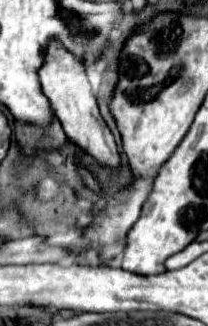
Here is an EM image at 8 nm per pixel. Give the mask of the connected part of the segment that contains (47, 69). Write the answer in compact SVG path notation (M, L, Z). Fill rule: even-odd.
M49 40L45 56L43 56L43 64L39 68L39 82L41 82L41 90L47 96L53 114L59 118L65 134L77 142L81 148L87 150L87 154L91 154L95 160L99 160L105 168L115 170L119 168L119 152L117 152L117 144L113 140L111 130L107 128L105 120L99 114L95 96L91 92L89 80L87 80L87 64L73 56L73 52L65 50L61 46L59 40Z

